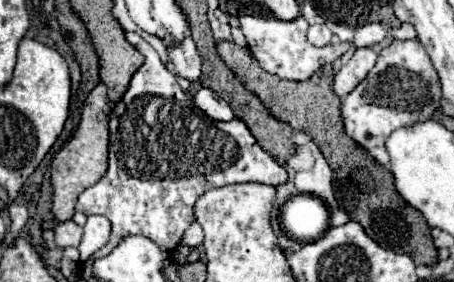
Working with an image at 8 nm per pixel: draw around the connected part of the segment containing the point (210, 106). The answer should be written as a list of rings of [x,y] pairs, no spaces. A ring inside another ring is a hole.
[[[200,88],[198,94],[194,96],[194,104],[196,104],[204,114],[208,114],[212,120],[222,120],[222,122],[234,120],[232,108],[230,108],[220,96],[216,96],[210,88]]]

